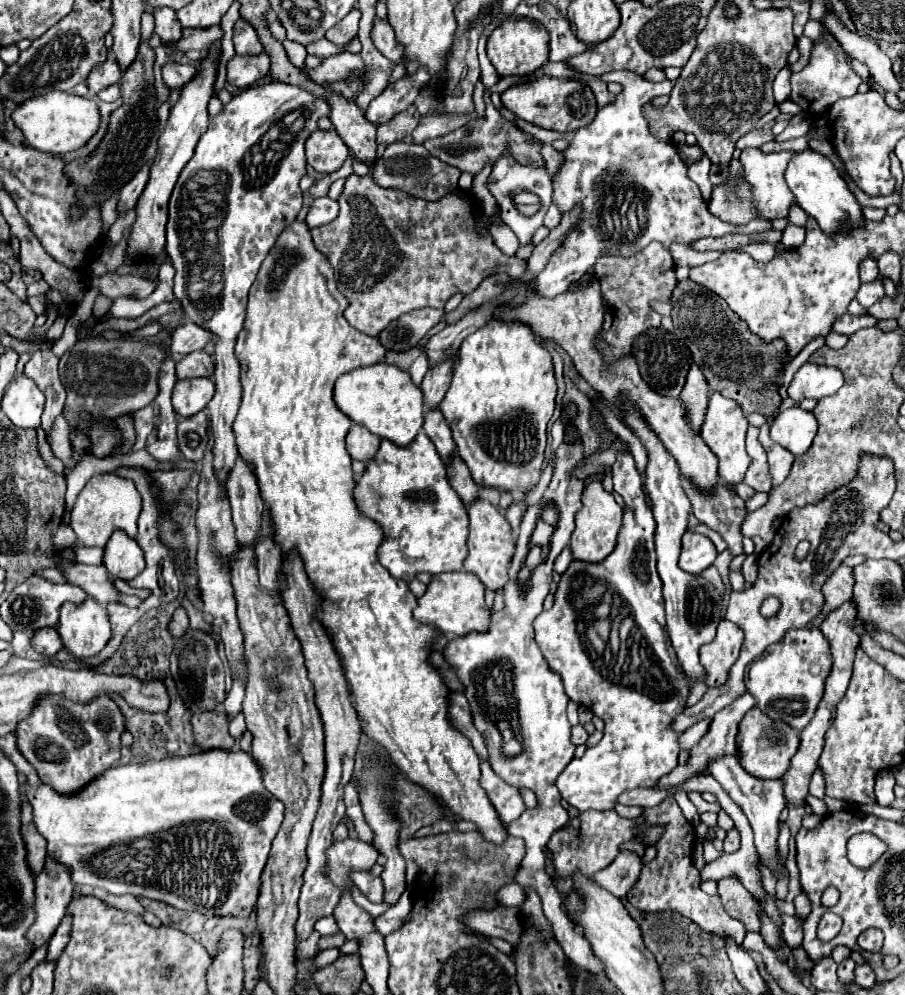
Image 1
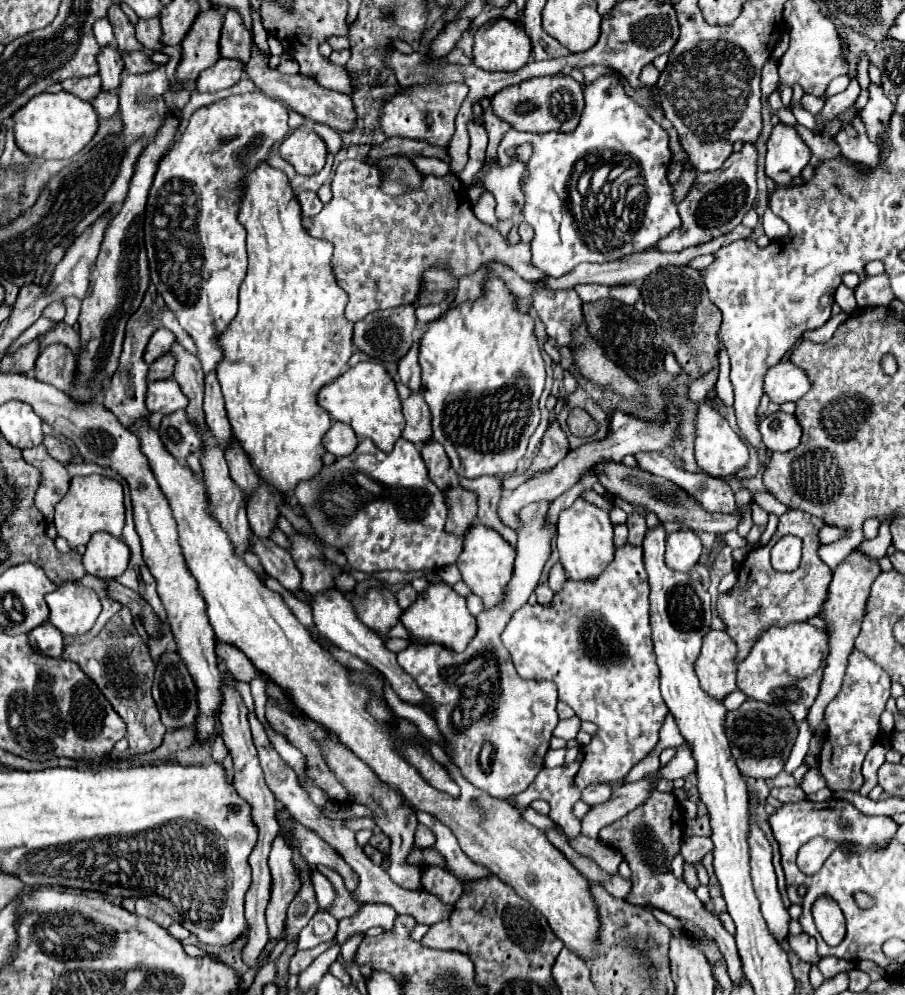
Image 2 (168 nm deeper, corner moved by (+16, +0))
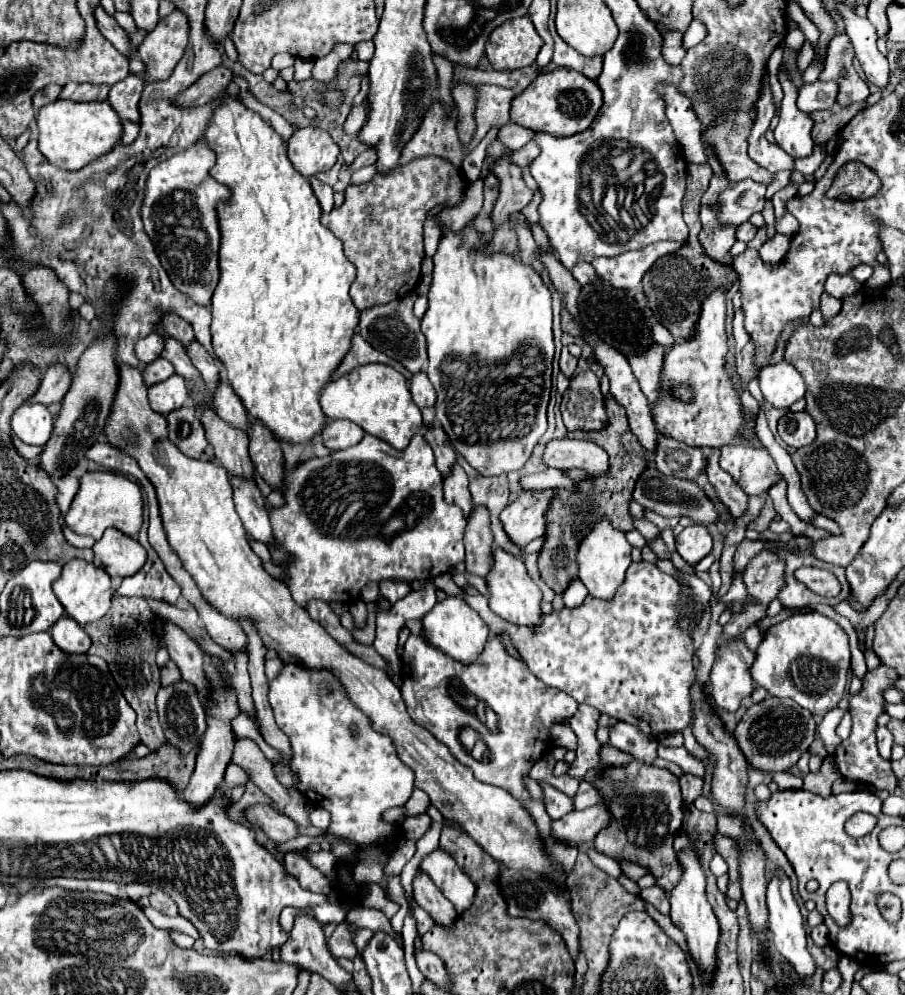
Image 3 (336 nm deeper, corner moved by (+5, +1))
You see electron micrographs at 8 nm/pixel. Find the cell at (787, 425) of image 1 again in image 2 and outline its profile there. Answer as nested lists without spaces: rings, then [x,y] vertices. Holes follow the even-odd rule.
[[[774,412],[760,420],[760,434],[772,452],[788,452],[798,446],[802,430],[792,414]]]

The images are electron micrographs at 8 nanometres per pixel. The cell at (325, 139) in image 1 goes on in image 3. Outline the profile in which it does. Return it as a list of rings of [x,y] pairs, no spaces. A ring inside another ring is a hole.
[[[303,127],[297,129],[287,141],[289,159],[303,177],[313,177],[321,171],[329,171],[337,161],[339,147],[325,129]]]

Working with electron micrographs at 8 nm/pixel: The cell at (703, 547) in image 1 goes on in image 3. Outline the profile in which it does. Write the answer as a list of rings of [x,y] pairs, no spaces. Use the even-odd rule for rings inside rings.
[[[689,525],[685,527],[679,537],[675,539],[675,547],[677,553],[689,563],[689,565],[697,565],[705,555],[711,553],[713,543],[711,543],[711,535],[707,531],[705,525]]]

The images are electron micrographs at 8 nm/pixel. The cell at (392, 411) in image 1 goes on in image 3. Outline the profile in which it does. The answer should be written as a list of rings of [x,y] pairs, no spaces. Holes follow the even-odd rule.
[[[367,363],[355,369],[359,373],[357,381],[349,381],[349,375],[327,383],[321,391],[321,407],[329,419],[349,419],[363,427],[365,433],[379,437],[391,447],[403,451],[409,445],[409,439],[423,429],[421,411],[411,399],[407,379],[389,365]]]

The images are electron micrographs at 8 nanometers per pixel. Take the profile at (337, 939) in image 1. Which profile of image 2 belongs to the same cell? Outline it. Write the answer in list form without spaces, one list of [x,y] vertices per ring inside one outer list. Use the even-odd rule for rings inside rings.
[[[320,944],[320,946],[314,946],[314,948],[310,948],[310,950],[298,950],[298,952],[294,954],[294,958],[290,960],[290,974],[300,974],[302,970],[306,970],[306,968],[310,966],[310,962],[312,962],[318,954],[322,954],[324,950],[328,950],[330,946],[334,946],[334,944]]]

